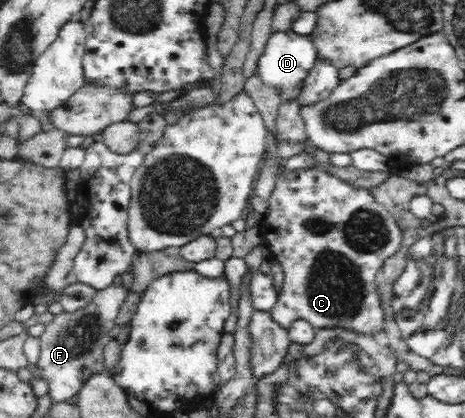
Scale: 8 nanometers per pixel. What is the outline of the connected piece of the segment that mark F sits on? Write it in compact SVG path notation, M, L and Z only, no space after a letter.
M128 276L122 285L111 284L95 290L88 302L74 310L63 310L53 314L49 323L43 324L40 333L37 361L39 378L47 385L47 397L51 402L72 401L82 383L90 373L107 371L104 366L103 351L112 339L109 330L116 324L115 318L125 299Z

